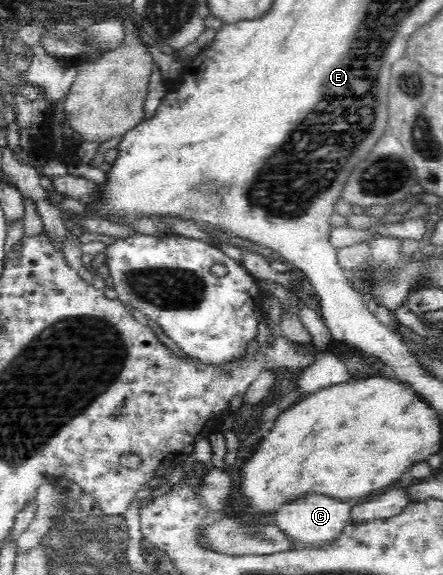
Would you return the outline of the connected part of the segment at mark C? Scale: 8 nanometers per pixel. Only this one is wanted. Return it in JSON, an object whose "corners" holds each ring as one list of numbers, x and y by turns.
{"corners":[[307,491,297,496,286,498,273,512,275,522,288,533,288,536,300,540,300,546,326,542,339,536,351,515,353,504,325,493]]}

